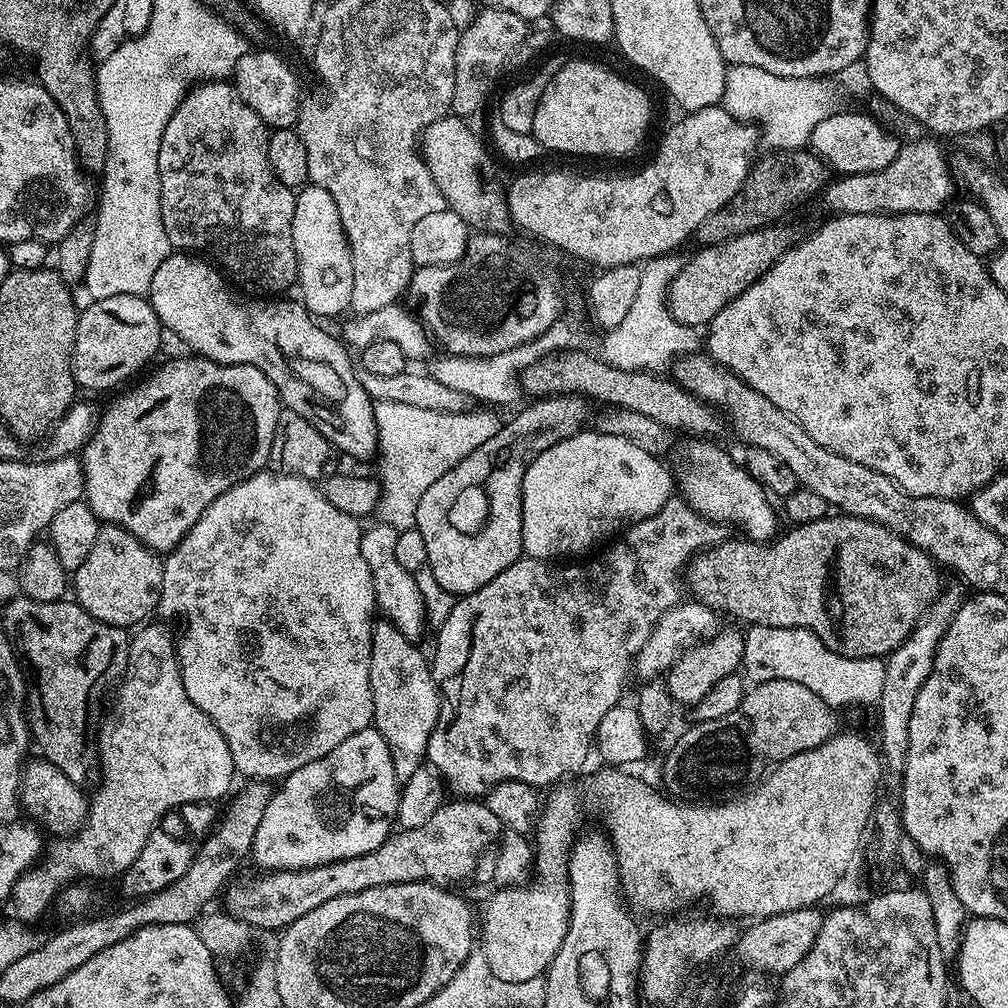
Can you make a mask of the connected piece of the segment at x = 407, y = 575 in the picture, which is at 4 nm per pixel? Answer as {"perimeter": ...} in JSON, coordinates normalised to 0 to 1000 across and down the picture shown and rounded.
{"perimeter":[[[370,519],[370,524],[362,523],[357,533],[359,554],[363,554],[363,562],[367,562],[367,573],[371,577],[373,602],[380,614],[387,616],[403,633],[416,636],[421,627],[421,619],[426,618],[419,585],[415,583],[410,568],[404,567],[395,558],[395,534],[397,528],[392,520]]]}

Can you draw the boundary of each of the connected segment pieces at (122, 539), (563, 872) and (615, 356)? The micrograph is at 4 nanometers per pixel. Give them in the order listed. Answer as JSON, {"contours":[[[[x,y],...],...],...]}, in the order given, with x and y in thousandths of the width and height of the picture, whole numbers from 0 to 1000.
{"contours":[[[[100,519],[93,544],[73,568],[73,594],[93,613],[127,625],[130,619],[142,620],[150,612],[147,610],[156,606],[162,568],[162,555],[133,534],[129,526],[116,520]]],[[[560,776],[549,781],[543,787],[538,798],[538,805],[530,822],[530,869],[532,873],[525,872],[519,879],[499,881],[491,885],[479,898],[480,901],[480,938],[478,943],[486,962],[498,974],[513,976],[526,974],[526,970],[537,970],[548,957],[550,946],[558,938],[563,926],[563,907],[565,904],[565,886],[563,884],[563,849],[567,838],[572,832],[575,821],[575,790],[566,782],[566,777]]],[[[664,252],[650,254],[635,266],[633,292],[629,295],[621,315],[617,315],[613,323],[602,326],[600,333],[603,334],[593,346],[593,352],[599,360],[622,369],[639,366],[663,367],[668,364],[669,359],[695,348],[695,330],[684,321],[673,319],[673,315],[669,315],[669,312],[665,312],[663,307],[663,289],[667,278],[677,268],[679,260],[678,253]]]]}

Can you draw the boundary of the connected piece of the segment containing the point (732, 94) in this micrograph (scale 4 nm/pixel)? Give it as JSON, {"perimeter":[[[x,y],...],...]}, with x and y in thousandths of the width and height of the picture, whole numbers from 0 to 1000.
{"perimeter":[[[728,63],[723,66],[718,86],[717,107],[728,117],[745,121],[756,128],[756,139],[766,149],[779,147],[796,147],[805,140],[808,125],[815,121],[815,117],[823,117],[830,111],[829,91],[817,77],[780,77],[772,73],[764,73],[764,69],[752,69],[752,65],[736,65]]]}

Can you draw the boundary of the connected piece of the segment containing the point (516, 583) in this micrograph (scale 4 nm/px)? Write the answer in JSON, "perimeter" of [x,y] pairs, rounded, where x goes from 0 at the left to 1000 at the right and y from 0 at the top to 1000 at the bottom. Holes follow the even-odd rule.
{"perimeter":[[[668,494],[661,498],[661,502],[657,502],[657,506],[653,506],[653,510],[649,510],[645,514],[641,514],[637,518],[628,520],[614,533],[615,537],[600,550],[596,556],[587,556],[580,563],[574,563],[574,559],[567,558],[564,563],[559,563],[559,559],[545,558],[542,556],[530,556],[527,554],[517,554],[511,556],[506,562],[502,562],[502,565],[498,565],[498,569],[494,569],[494,573],[490,573],[486,577],[482,577],[482,581],[478,581],[474,585],[470,585],[464,591],[457,591],[453,594],[452,600],[446,605],[444,612],[435,620],[435,635],[433,637],[433,652],[428,652],[429,673],[434,680],[440,680],[449,670],[450,665],[455,665],[462,661],[462,649],[464,649],[464,623],[468,621],[468,617],[472,617],[472,647],[470,647],[470,655],[476,655],[476,659],[470,659],[472,665],[480,667],[478,673],[478,688],[472,688],[472,681],[476,681],[476,673],[472,677],[464,677],[460,679],[460,694],[456,698],[456,708],[454,708],[454,716],[450,716],[448,724],[438,726],[438,721],[434,719],[427,728],[427,736],[425,737],[424,757],[432,762],[437,768],[438,774],[440,775],[443,785],[452,792],[480,792],[484,787],[495,782],[498,778],[510,776],[522,776],[533,784],[544,784],[549,780],[555,779],[557,776],[563,775],[563,770],[567,770],[579,757],[583,754],[583,745],[587,746],[591,725],[593,724],[593,716],[597,716],[597,711],[601,709],[601,704],[605,704],[611,698],[616,697],[619,682],[623,679],[623,670],[626,669],[627,663],[632,658],[632,652],[643,639],[646,627],[650,625],[651,619],[662,606],[665,606],[672,599],[676,598],[675,583],[677,587],[677,572],[680,570],[681,562],[687,559],[687,553],[691,548],[697,548],[703,544],[708,544],[712,540],[718,539],[720,535],[719,521],[711,516],[700,514],[692,506],[688,506],[683,501],[683,497],[678,494]],[[492,621],[498,621],[498,635],[492,633]]]}

